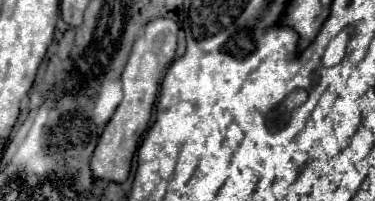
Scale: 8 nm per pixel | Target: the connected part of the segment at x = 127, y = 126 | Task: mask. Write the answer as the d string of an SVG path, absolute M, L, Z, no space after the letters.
M160 17L160 19L152 19L144 27L144 33L134 41L132 53L122 71L124 99L118 105L110 123L106 125L106 129L98 141L98 147L92 155L92 171L96 177L112 179L112 181L126 181L138 141L142 139L142 133L148 129L148 123L152 117L152 107L158 97L158 85L160 85L162 73L174 59L176 35L178 35L178 23L174 19Z

